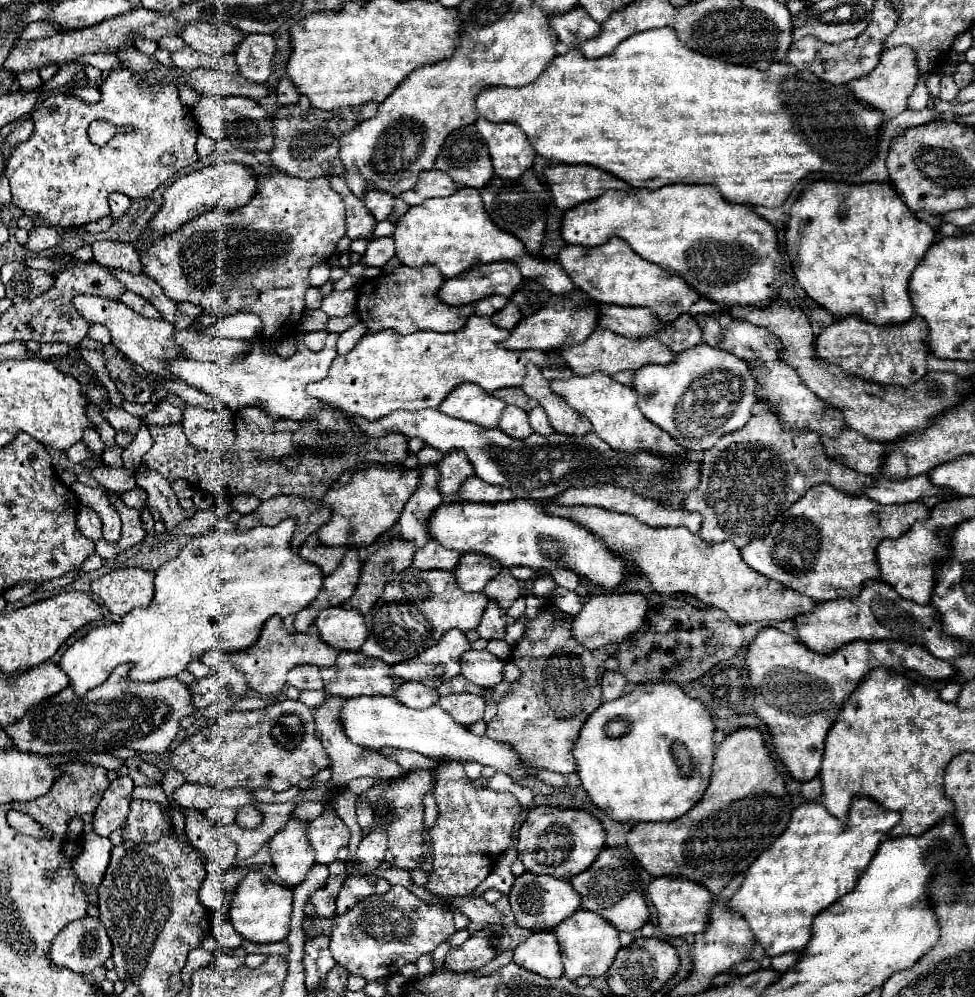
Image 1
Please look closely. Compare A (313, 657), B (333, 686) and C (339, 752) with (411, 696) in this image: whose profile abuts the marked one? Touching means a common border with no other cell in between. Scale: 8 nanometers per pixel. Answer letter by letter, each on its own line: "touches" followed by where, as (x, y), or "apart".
A: apart
B: touches (398, 688)
C: apart

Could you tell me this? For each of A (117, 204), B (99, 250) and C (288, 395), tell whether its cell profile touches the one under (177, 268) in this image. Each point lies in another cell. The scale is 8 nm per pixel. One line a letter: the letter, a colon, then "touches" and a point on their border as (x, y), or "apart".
A: apart
B: touches (139, 259)
C: touches (265, 340)

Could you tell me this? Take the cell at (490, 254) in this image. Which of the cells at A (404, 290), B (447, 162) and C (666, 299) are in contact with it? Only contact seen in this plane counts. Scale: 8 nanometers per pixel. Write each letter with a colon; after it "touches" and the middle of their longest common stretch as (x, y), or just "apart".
A: touches (426, 266)
B: touches (469, 186)
C: touches (567, 274)

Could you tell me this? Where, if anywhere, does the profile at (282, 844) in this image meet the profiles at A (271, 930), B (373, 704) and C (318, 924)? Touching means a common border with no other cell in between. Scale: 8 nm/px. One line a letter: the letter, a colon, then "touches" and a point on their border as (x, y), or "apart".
A: touches (285, 886)
B: apart
C: apart

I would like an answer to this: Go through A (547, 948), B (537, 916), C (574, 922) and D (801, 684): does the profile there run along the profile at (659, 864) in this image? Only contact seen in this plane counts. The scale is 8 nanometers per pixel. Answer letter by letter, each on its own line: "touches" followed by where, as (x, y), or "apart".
A: apart
B: apart
C: apart
D: touches (777, 760)

